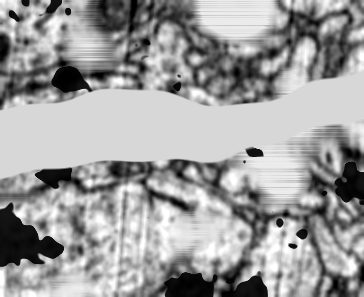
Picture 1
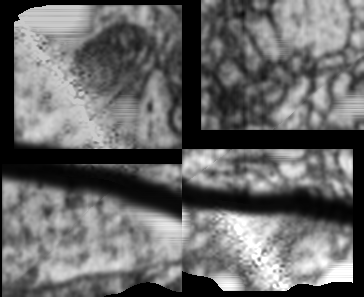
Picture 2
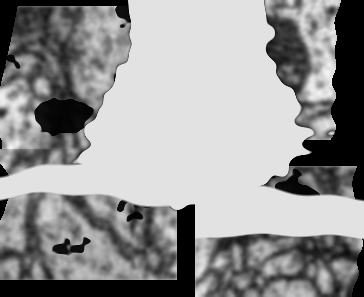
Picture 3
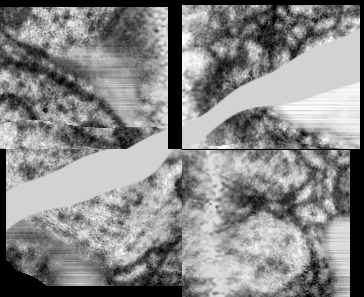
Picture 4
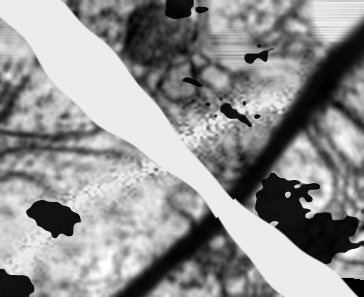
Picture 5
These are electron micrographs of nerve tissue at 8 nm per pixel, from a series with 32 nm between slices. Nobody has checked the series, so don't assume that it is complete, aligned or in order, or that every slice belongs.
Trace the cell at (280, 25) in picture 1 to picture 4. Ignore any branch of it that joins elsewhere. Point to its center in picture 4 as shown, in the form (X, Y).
(282, 57)

